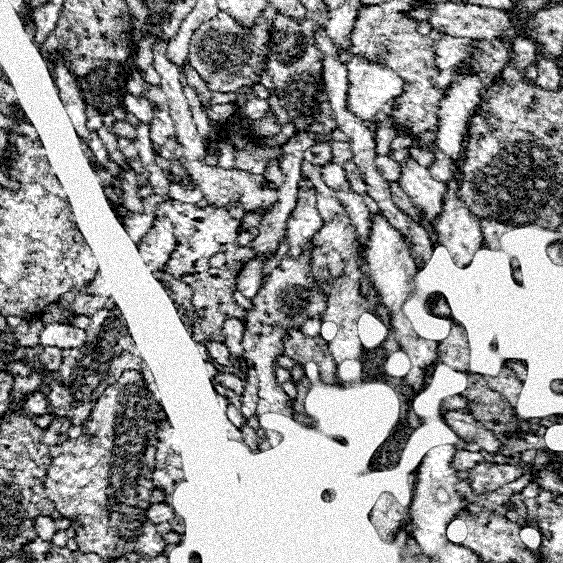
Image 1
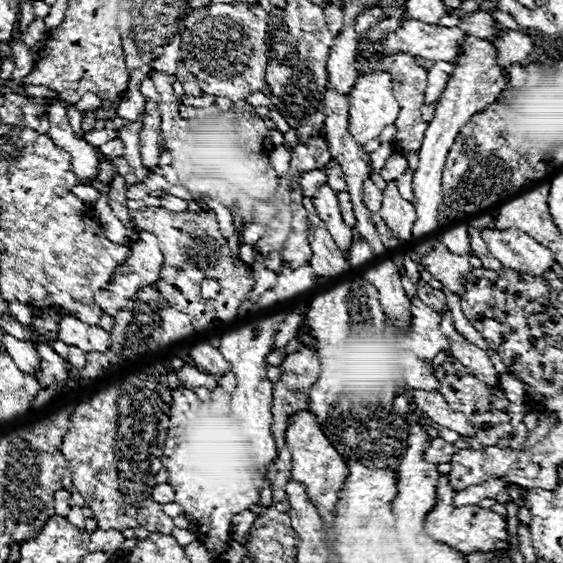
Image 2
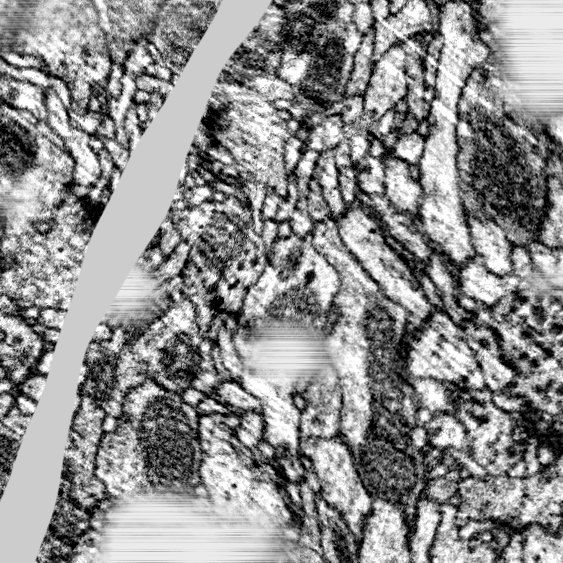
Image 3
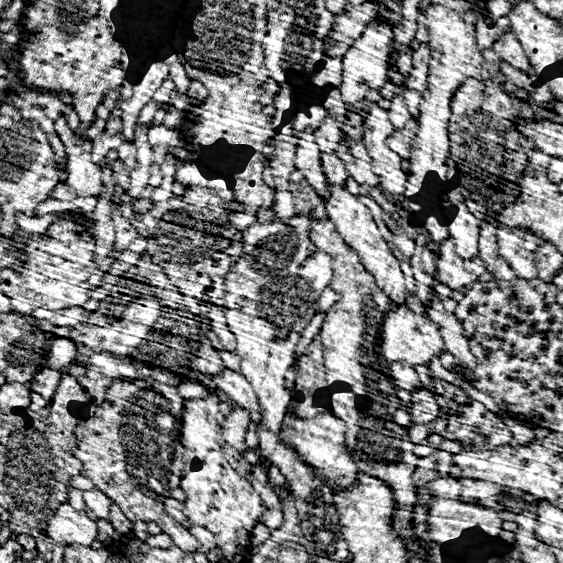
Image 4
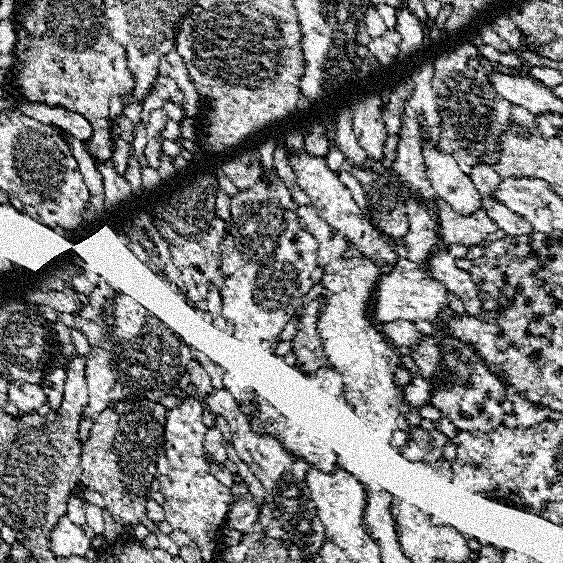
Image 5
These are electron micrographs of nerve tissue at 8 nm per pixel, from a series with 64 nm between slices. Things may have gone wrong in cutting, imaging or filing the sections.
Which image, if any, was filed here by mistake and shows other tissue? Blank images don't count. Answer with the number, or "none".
none

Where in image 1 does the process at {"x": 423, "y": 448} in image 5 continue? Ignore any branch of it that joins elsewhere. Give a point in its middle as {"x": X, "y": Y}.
{"x": 465, "y": 461}

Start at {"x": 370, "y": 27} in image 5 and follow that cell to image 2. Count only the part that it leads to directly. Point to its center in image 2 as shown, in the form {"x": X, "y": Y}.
{"x": 335, "y": 17}

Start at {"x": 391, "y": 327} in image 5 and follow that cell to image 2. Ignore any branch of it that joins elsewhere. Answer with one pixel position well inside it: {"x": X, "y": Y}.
{"x": 413, "y": 371}

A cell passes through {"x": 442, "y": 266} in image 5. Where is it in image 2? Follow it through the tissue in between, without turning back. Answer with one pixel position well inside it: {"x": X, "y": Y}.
{"x": 476, "y": 360}

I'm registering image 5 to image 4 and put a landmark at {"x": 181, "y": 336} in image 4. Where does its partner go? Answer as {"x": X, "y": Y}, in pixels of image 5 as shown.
{"x": 171, "y": 346}

